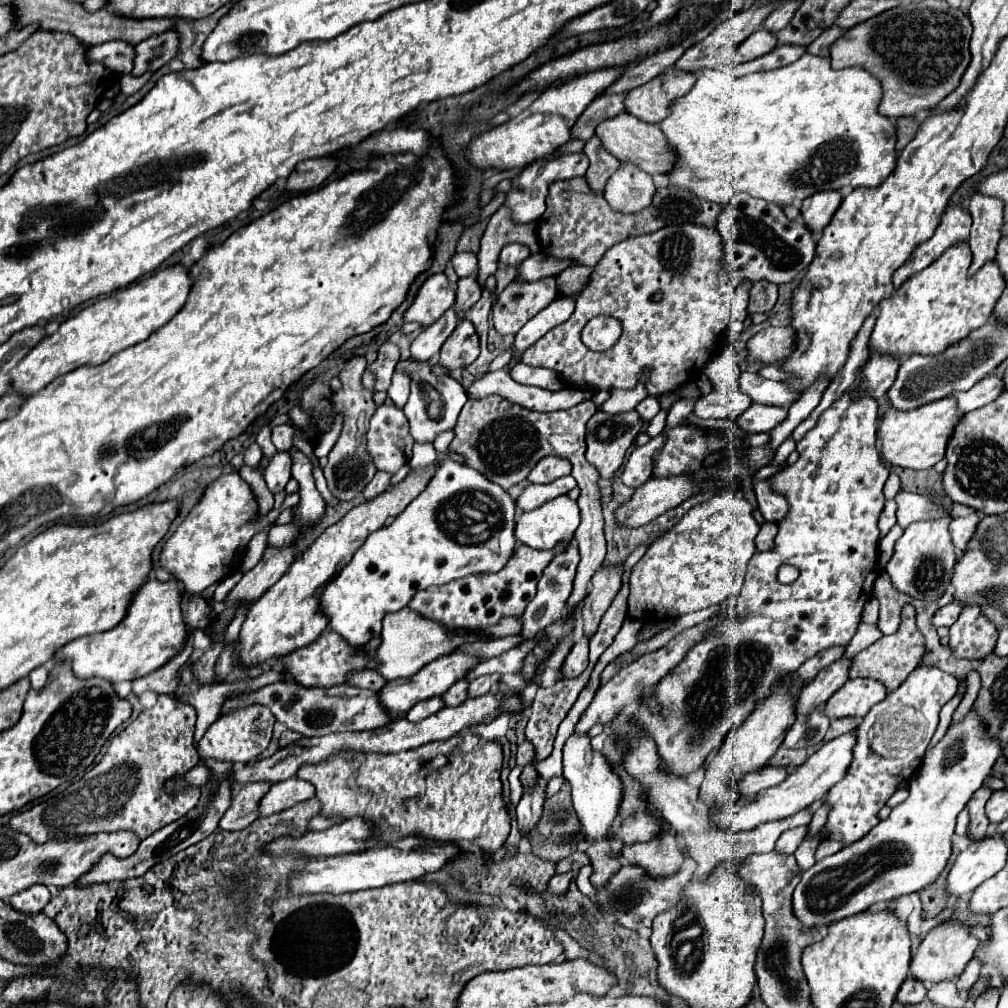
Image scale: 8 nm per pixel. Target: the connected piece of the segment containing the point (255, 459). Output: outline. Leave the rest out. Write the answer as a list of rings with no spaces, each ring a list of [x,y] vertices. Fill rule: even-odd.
[[[254,442],[254,444],[250,444],[250,446],[246,448],[246,452],[244,452],[244,464],[248,464],[248,466],[258,466],[260,460],[262,460],[262,450],[260,450],[260,446]]]

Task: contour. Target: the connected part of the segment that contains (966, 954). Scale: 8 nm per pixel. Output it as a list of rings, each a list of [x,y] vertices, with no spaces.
[[[944,922],[928,932],[928,936],[922,940],[922,944],[916,950],[916,956],[912,956],[910,964],[910,976],[914,980],[920,980],[926,988],[944,982],[944,980],[954,980],[958,978],[966,964],[972,960],[974,952],[978,948],[978,938],[968,934],[966,926],[954,924],[954,922]]]

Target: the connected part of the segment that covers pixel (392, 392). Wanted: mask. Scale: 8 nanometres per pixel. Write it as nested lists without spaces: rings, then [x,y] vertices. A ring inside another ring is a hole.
[[[396,370],[394,376],[392,376],[392,386],[388,390],[388,396],[394,400],[394,404],[398,408],[402,408],[408,400],[408,394],[410,394],[410,376]]]

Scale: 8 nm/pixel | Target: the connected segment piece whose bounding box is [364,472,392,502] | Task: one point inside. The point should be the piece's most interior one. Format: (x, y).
(380, 482)

